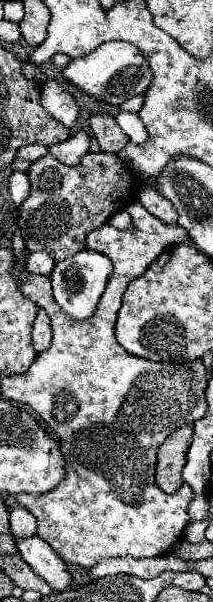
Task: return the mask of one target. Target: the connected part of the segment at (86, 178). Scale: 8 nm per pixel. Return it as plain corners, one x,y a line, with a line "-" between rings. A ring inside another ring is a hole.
88,152
86,160
78,166
66,166
52,154
46,154
32,162
28,178
32,190
18,210
24,246
30,252
46,250
56,262
86,248
88,232
104,226
114,212
132,204
140,192
140,178
116,154
106,152

